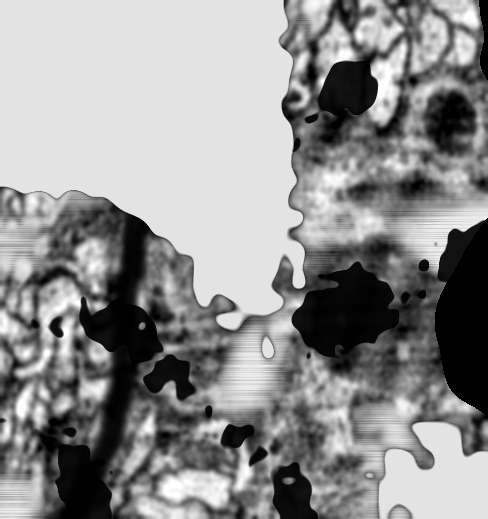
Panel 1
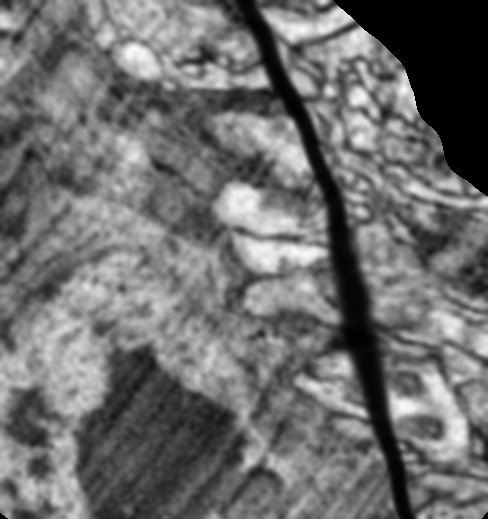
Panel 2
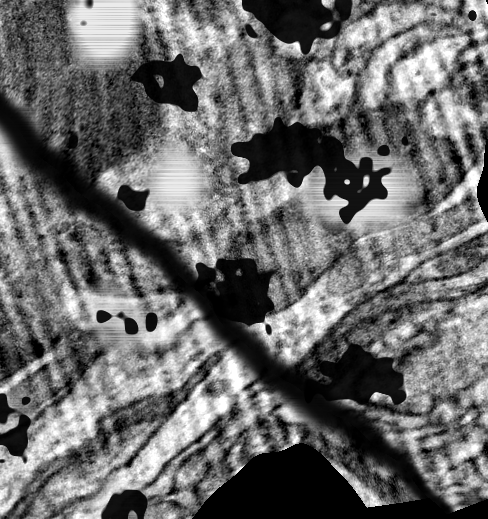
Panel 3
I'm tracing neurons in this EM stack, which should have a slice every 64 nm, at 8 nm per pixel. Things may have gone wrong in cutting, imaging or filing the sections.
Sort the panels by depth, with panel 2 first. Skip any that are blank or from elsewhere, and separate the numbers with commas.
2, 1, 3

